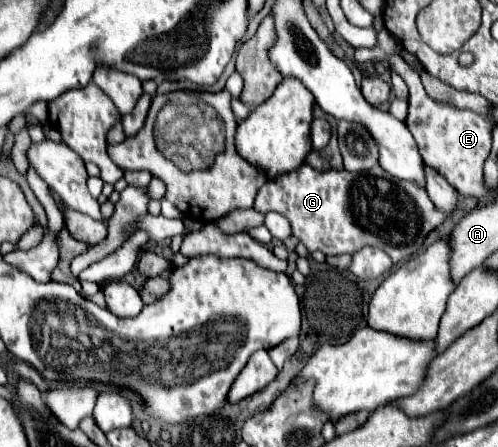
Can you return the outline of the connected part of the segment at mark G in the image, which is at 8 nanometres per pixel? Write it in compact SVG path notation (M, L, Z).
M310 165L264 183L256 195L254 209L258 213L276 211L290 221L292 235L298 237L310 253L322 251L326 255L356 253L364 245L384 249L394 263L414 255L426 235L436 229L446 215L432 207L430 197L414 183L406 183L388 175L382 167L370 171L316 171Z

